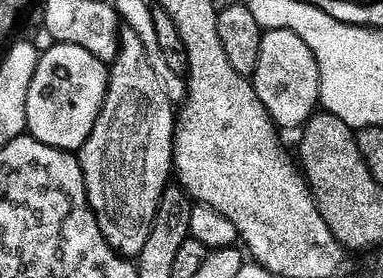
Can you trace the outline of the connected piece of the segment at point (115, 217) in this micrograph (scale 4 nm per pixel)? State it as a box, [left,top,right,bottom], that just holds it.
[78,28,178,259]

